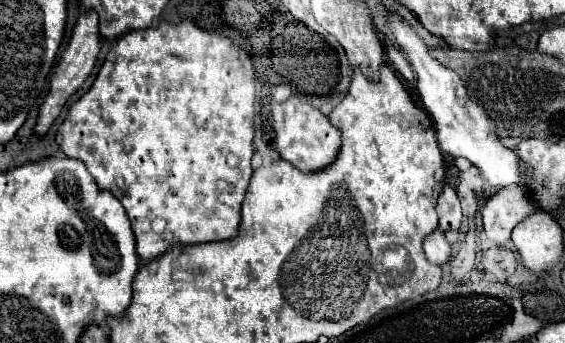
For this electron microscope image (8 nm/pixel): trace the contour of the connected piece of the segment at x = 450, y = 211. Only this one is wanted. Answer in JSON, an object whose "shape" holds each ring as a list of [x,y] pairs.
{"shape":[[[446,185],[444,191],[440,193],[438,201],[436,201],[436,213],[438,213],[438,227],[448,233],[448,231],[456,231],[460,227],[462,221],[462,211],[460,211],[460,201],[456,191]]]}

